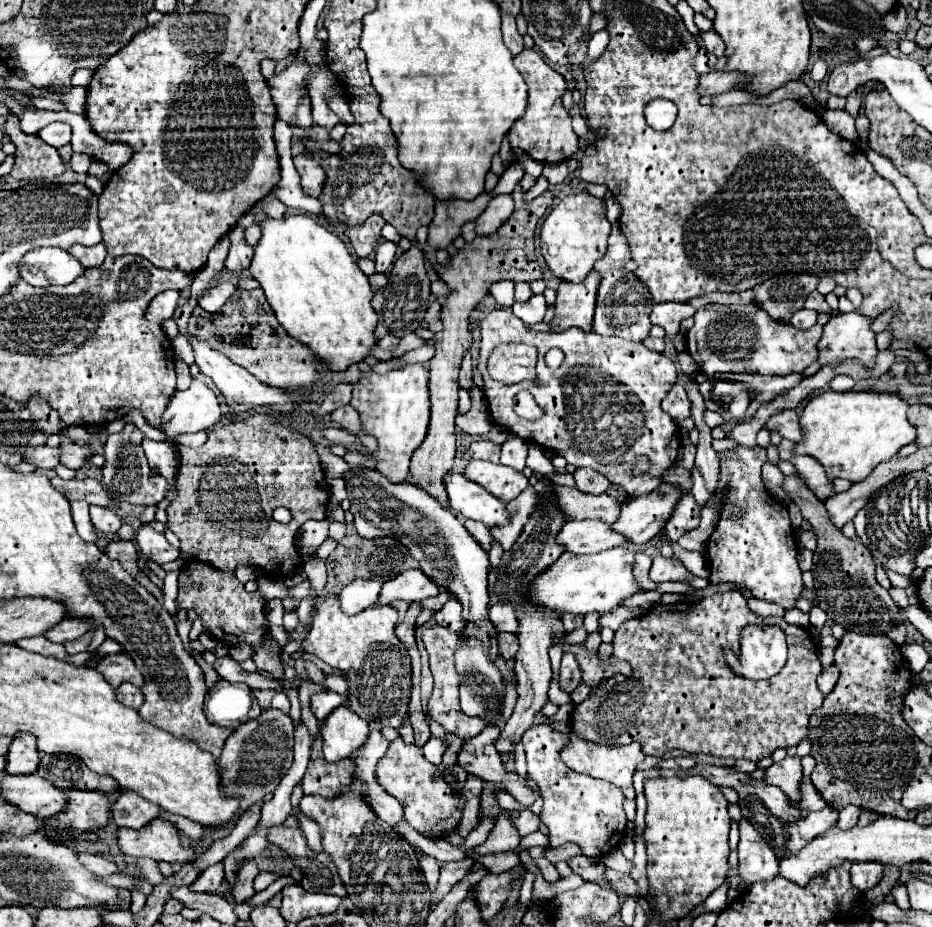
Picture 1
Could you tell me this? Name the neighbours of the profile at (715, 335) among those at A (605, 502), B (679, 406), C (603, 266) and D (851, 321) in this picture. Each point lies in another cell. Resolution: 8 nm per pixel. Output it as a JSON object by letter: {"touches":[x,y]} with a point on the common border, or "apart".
{"A":"apart","B":"apart","C":"apart","D":{"touches":[818,342]}}

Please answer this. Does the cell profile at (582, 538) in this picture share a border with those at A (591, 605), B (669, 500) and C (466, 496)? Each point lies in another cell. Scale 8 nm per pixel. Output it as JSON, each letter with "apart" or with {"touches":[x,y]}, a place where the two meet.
{"A":{"touches":[592,553]},"B":{"touches":[619,532]},"C":"apart"}

